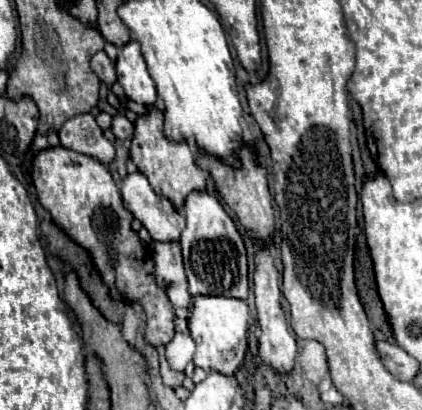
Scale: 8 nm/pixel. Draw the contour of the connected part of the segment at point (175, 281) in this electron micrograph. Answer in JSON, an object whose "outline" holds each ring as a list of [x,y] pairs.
{"outline":[[[151,242],[149,248],[155,262],[157,286],[169,296],[173,306],[191,308],[191,294],[187,290],[179,242]]]}

